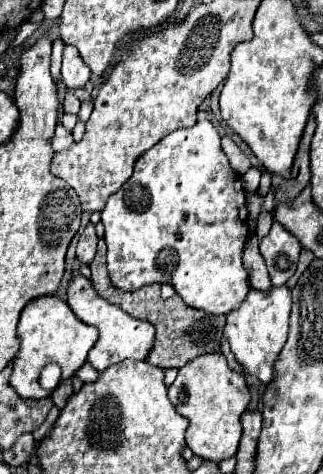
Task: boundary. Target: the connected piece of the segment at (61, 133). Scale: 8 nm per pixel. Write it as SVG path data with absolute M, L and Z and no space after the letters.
M57 124L51 144L53 144L53 150L55 150L55 152L65 150L65 148L69 148L69 146L73 144L73 136L71 136L71 132L69 132L67 128L63 128L63 124Z

